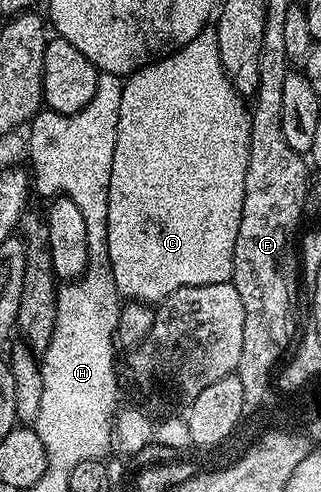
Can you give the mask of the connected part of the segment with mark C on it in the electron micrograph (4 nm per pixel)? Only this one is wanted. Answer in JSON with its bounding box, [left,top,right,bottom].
[108,29,252,305]

